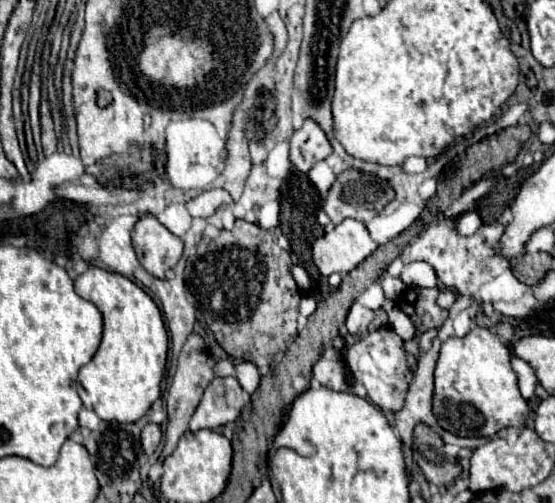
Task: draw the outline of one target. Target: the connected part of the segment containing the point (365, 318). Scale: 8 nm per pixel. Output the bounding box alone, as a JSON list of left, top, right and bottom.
[346,301,374,335]

